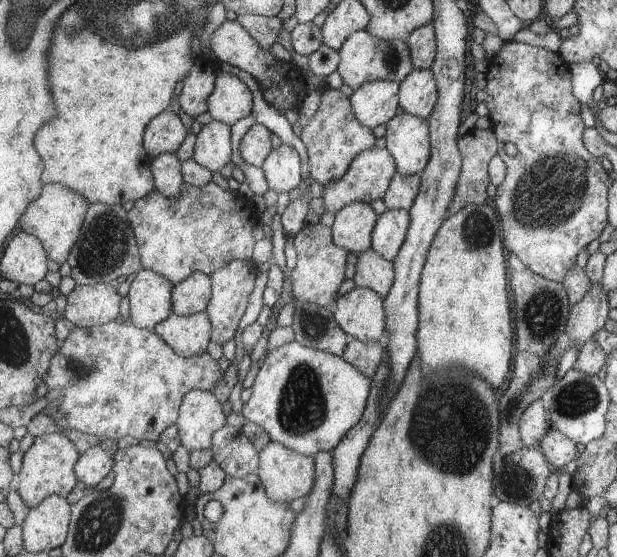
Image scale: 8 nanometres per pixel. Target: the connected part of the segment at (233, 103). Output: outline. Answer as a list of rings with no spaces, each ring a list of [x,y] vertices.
[[[217,68],[215,91],[208,106],[212,119],[232,126],[252,114],[253,96],[241,78]]]

